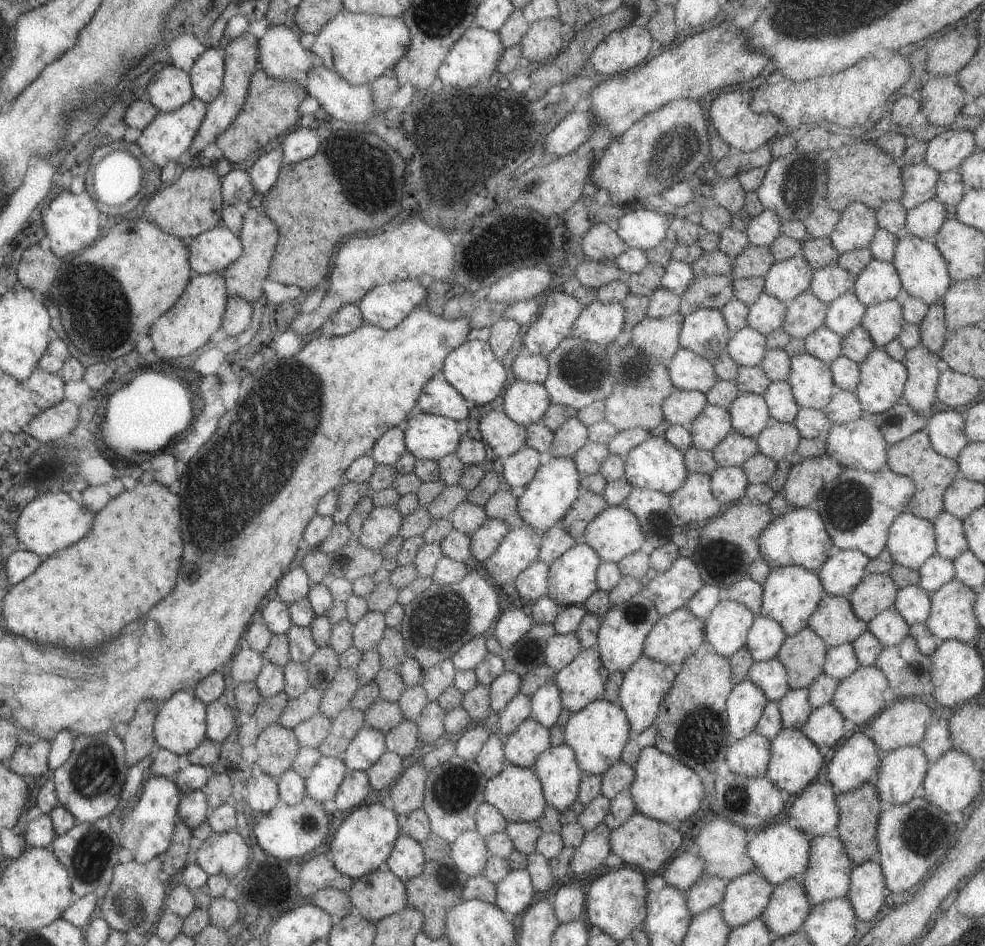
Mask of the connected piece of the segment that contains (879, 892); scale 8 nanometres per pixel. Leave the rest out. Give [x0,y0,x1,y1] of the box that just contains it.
[845,858,889,922]

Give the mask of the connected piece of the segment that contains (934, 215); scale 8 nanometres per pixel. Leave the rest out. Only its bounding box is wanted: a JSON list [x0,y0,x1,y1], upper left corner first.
[904,199,944,240]

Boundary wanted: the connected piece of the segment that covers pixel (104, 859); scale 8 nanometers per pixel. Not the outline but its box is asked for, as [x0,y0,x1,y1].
[47,804,121,899]

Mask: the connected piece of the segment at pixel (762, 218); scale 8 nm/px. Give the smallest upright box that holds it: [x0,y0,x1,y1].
[744,209,782,247]

